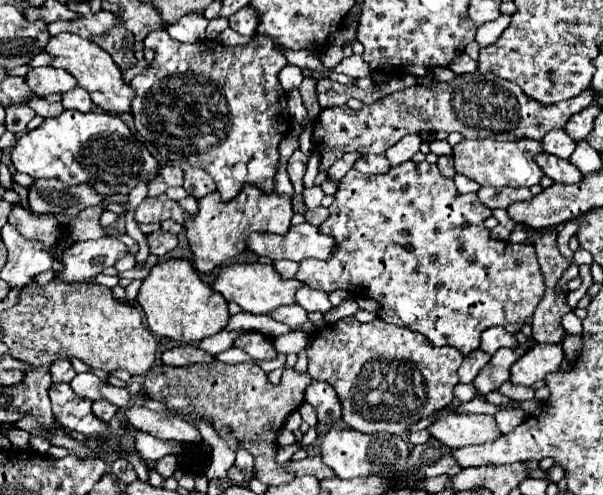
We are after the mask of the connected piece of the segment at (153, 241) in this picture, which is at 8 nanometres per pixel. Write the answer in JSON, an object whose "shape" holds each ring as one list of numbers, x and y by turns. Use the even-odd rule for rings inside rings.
{"shape":[[156,231,156,233,150,233,146,235,148,239,148,245,150,245,150,253,152,255,166,255,168,251,172,251,176,247,176,235,170,235,170,233,162,233,162,231]]}

